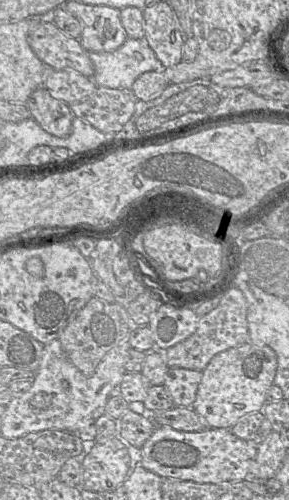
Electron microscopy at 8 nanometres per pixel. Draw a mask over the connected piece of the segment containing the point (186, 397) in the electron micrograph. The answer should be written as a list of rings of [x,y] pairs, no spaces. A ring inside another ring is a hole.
[[[169,367],[164,386],[174,406],[191,408],[202,379],[202,372],[178,367]]]

